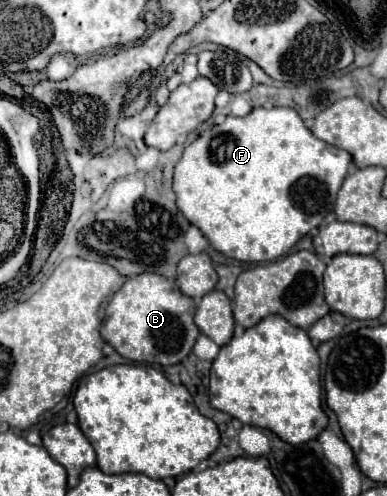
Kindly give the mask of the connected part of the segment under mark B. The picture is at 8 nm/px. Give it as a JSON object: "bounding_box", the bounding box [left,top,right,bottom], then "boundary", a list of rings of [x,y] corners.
{"bounding_box":[101,274,201,366],"boundary":[[[137,274],[127,278],[121,290],[111,298],[101,336],[127,360],[159,366],[179,364],[193,348],[201,334],[193,322],[195,302],[179,292],[177,284],[161,274]]]}

